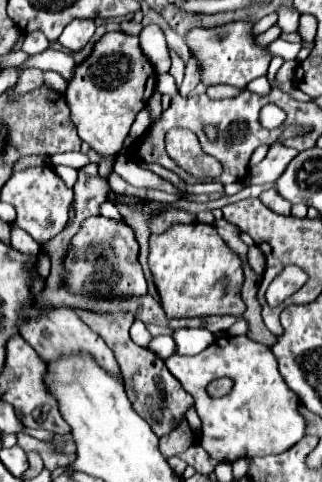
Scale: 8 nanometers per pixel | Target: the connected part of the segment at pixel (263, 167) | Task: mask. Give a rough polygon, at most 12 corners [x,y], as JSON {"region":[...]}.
{"region":[[272,145],[266,159],[254,165],[248,181],[274,183],[286,165],[296,149]]}

